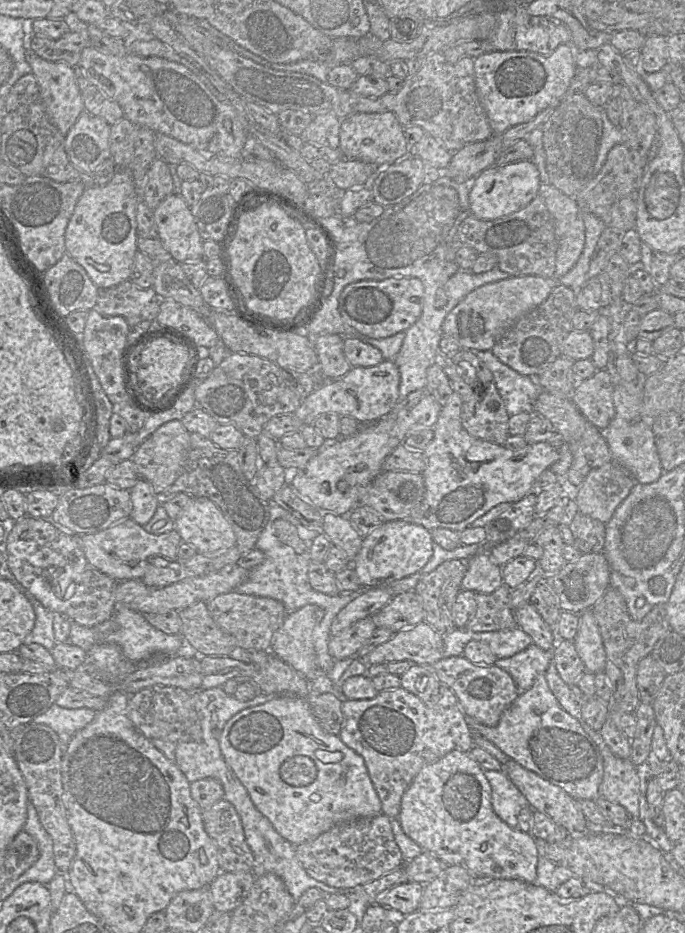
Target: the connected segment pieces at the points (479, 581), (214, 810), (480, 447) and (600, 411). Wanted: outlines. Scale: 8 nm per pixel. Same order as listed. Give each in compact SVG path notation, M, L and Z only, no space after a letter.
M478 553L467 560L468 569L462 580L462 590L491 594L502 586L501 567L487 553Z
M220 800L205 809L202 816L204 829L217 847L220 872L251 871L254 856L233 805Z
M454 391L447 405L442 407L434 426L434 438L425 448L425 469L422 473L425 483L425 495L420 508L407 521L432 531L445 528L461 532L470 527L478 518L502 503L514 503L532 492L534 481L541 473L555 463L559 454L556 448L547 442L528 443L518 450L510 450L486 440L471 436L461 422L462 400Z
M598 370L589 379L580 381L571 393L581 414L603 432L615 416L615 387L611 375L606 370Z

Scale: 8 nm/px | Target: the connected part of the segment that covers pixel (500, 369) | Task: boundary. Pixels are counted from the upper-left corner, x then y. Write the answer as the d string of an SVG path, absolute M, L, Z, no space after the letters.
M471 350L481 360L493 375L493 380L499 395L501 396L508 414L532 413L533 406L542 392L542 388L535 381L535 377L522 375L509 366L502 363L491 351Z

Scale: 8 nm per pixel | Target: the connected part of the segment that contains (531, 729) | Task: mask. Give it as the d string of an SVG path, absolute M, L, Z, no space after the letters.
M544 675L533 686L519 693L500 721L492 727L469 721L474 734L480 734L496 745L509 759L546 781L562 788L572 798L596 800L603 779L603 757L580 722L567 713L551 692Z

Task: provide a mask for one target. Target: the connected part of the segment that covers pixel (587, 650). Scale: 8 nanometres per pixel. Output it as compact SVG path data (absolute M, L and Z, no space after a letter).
M592 609L580 614L578 632L573 644L588 672L604 672L607 657Z

